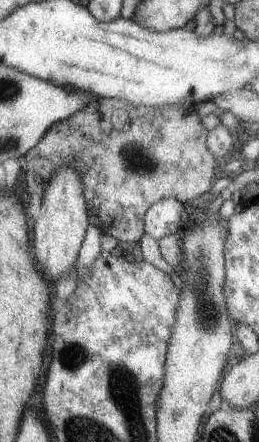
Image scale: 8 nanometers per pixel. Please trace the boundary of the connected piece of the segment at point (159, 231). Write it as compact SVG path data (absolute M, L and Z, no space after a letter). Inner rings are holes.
M161 199L148 209L147 216L144 217L144 232L156 239L178 234L188 216L189 211L183 203L175 199Z

